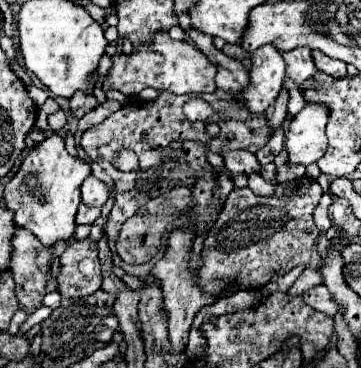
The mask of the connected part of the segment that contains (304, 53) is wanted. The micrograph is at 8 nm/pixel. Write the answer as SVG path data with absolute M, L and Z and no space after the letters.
M296 48L296 50L284 52L282 56L286 60L286 74L296 82L298 88L302 88L302 84L318 72L312 66L312 54L308 48Z

